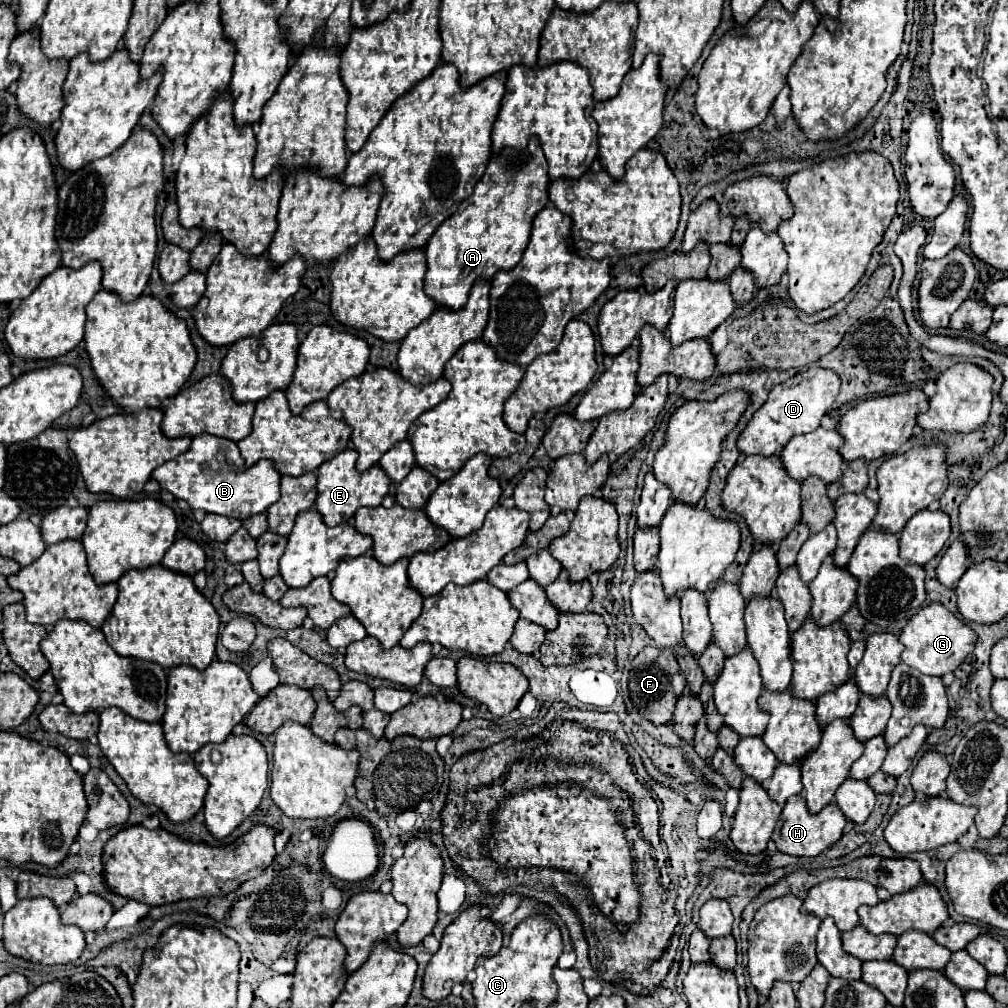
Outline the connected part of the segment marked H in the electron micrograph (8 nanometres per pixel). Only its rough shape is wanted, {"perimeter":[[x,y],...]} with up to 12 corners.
{"perimeter":[[795,795],[773,831],[781,853],[815,857],[841,839],[845,817],[809,815]]}

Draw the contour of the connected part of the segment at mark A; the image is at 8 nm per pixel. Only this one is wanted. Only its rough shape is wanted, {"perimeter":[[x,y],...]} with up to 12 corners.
{"perimeter":[[493,157],[427,241],[425,293],[461,309],[521,261],[547,159]]}

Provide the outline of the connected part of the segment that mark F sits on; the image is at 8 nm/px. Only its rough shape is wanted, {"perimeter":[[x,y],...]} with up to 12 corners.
{"perimeter":[[645,647],[631,661],[629,699],[653,725],[683,695],[677,655]]}

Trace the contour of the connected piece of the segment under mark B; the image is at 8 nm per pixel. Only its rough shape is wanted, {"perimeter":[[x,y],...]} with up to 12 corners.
{"perimeter":[[193,437],[151,479],[191,509],[243,521],[279,499],[281,475],[245,471],[235,443]]}

